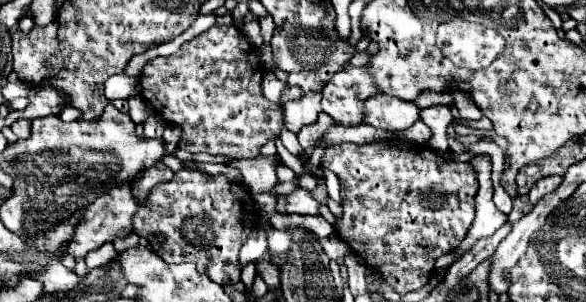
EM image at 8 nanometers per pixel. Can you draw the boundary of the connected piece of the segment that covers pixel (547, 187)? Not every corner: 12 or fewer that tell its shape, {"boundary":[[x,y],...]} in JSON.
{"boundary":[[545,176],[533,184],[529,192],[531,204],[553,192],[561,176]]}

